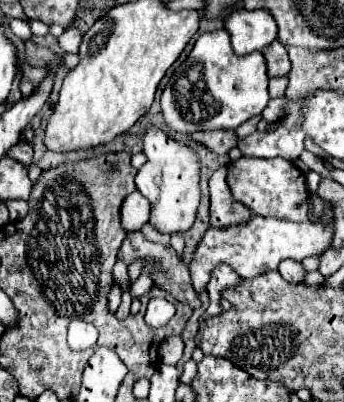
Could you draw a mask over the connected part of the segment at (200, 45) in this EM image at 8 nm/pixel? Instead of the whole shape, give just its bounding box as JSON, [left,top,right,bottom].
[161,29,269,133]

